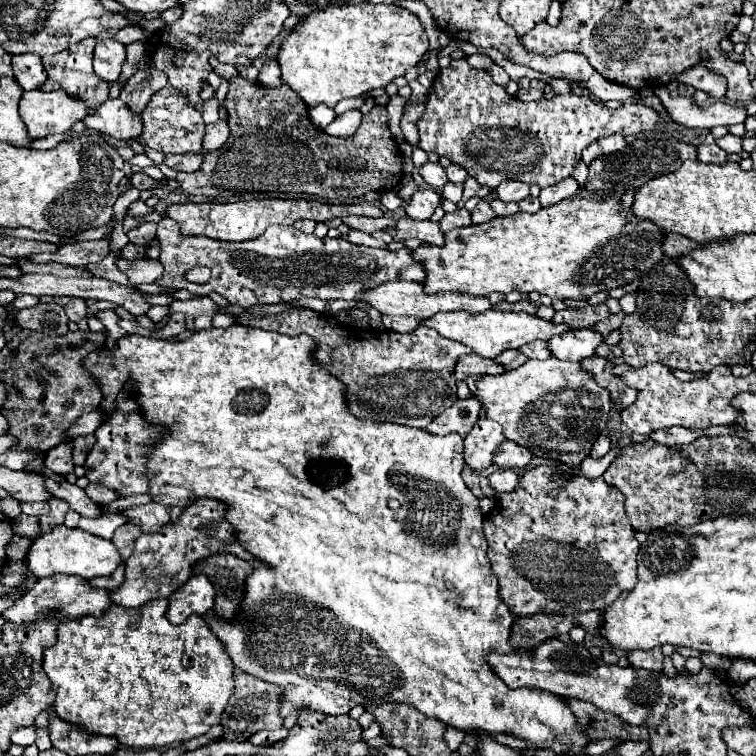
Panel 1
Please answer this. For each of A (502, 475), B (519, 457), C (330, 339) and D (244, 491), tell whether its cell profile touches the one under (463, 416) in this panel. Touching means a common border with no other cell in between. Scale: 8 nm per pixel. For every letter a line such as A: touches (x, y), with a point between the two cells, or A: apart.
A: apart
B: apart
C: touches (440, 413)
D: touches (443, 434)

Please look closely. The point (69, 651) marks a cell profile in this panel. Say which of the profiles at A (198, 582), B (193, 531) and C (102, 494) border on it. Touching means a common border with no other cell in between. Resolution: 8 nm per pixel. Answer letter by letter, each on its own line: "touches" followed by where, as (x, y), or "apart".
A: touches (181, 622)
B: touches (138, 606)
C: apart

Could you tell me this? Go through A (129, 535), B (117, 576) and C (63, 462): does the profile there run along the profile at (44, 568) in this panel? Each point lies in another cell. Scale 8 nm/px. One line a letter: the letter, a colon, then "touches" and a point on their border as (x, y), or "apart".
A: touches (117, 548)
B: touches (105, 575)
C: apart

